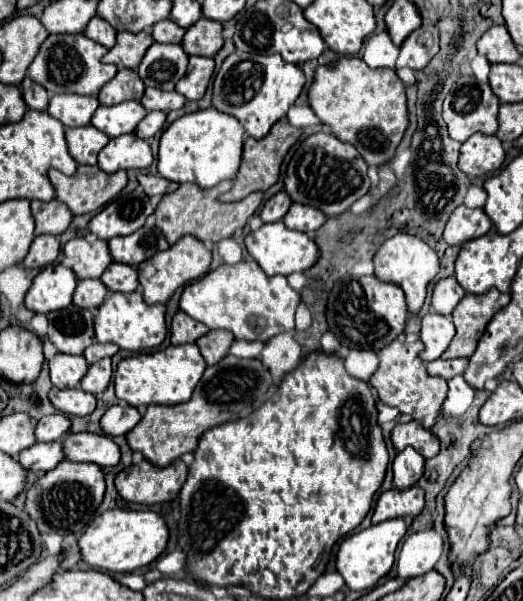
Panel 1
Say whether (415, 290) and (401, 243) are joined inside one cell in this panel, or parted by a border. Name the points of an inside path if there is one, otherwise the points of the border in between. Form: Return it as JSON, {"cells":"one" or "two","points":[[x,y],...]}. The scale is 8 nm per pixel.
{"cells":"one","points":[[417,288],[411,268]]}

